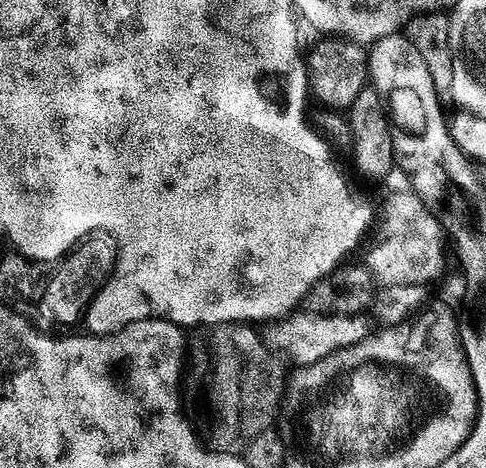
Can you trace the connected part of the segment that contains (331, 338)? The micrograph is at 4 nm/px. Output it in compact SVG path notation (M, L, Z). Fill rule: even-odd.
M292 312L286 318L280 318L268 325L265 330L265 341L272 350L280 355L292 358L296 362L296 367L306 368L312 366L315 362L322 358L329 357L333 353L337 353L341 349L347 349L350 346L357 345L361 341L365 341L373 334L371 322L367 319L366 313L361 314L325 314L319 312L311 312L315 314L299 314L300 312Z

